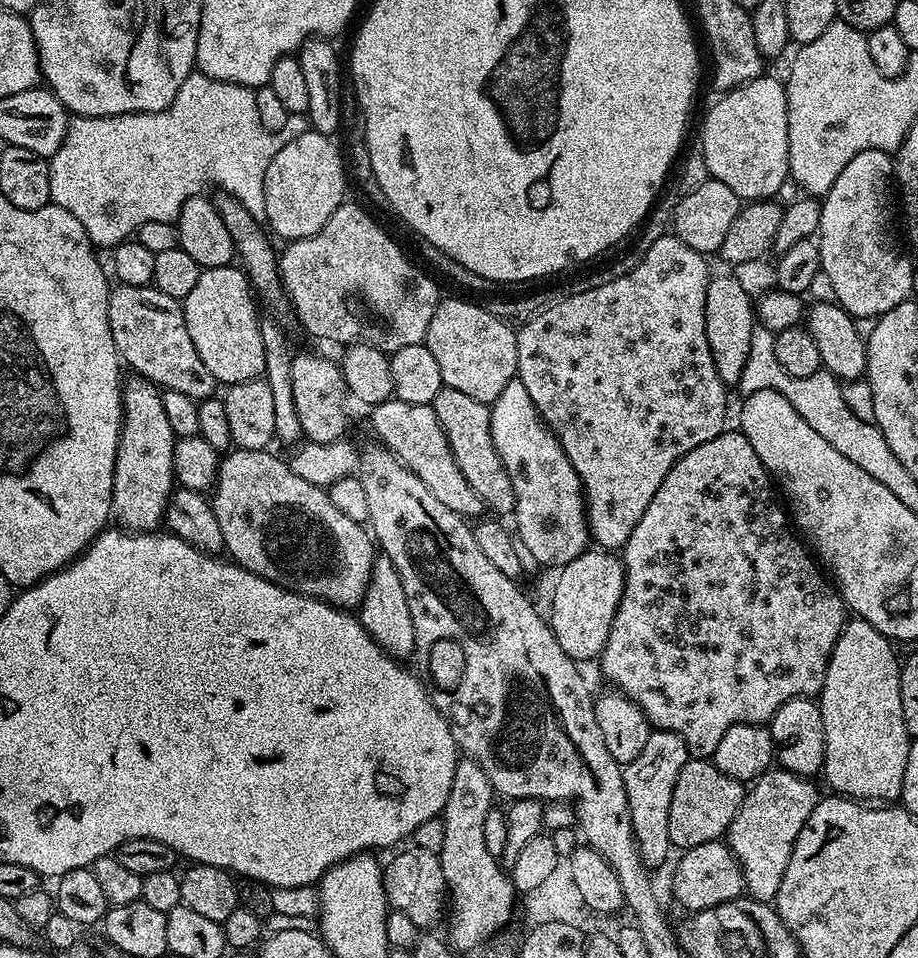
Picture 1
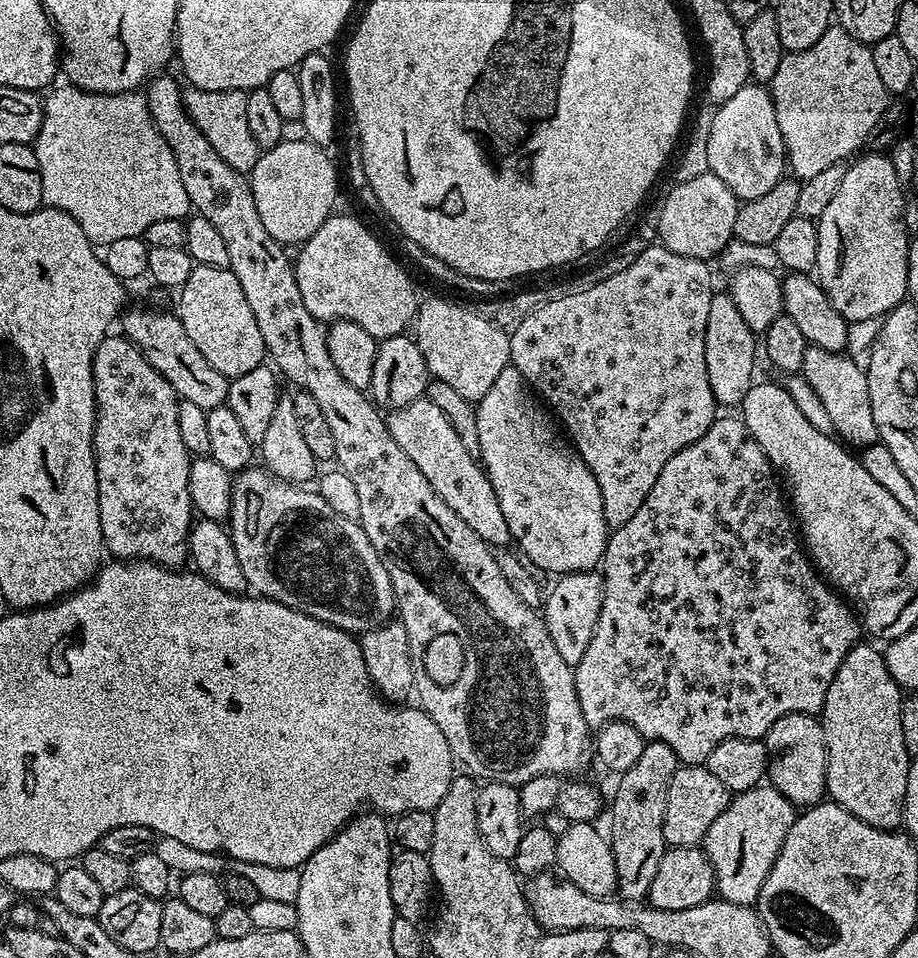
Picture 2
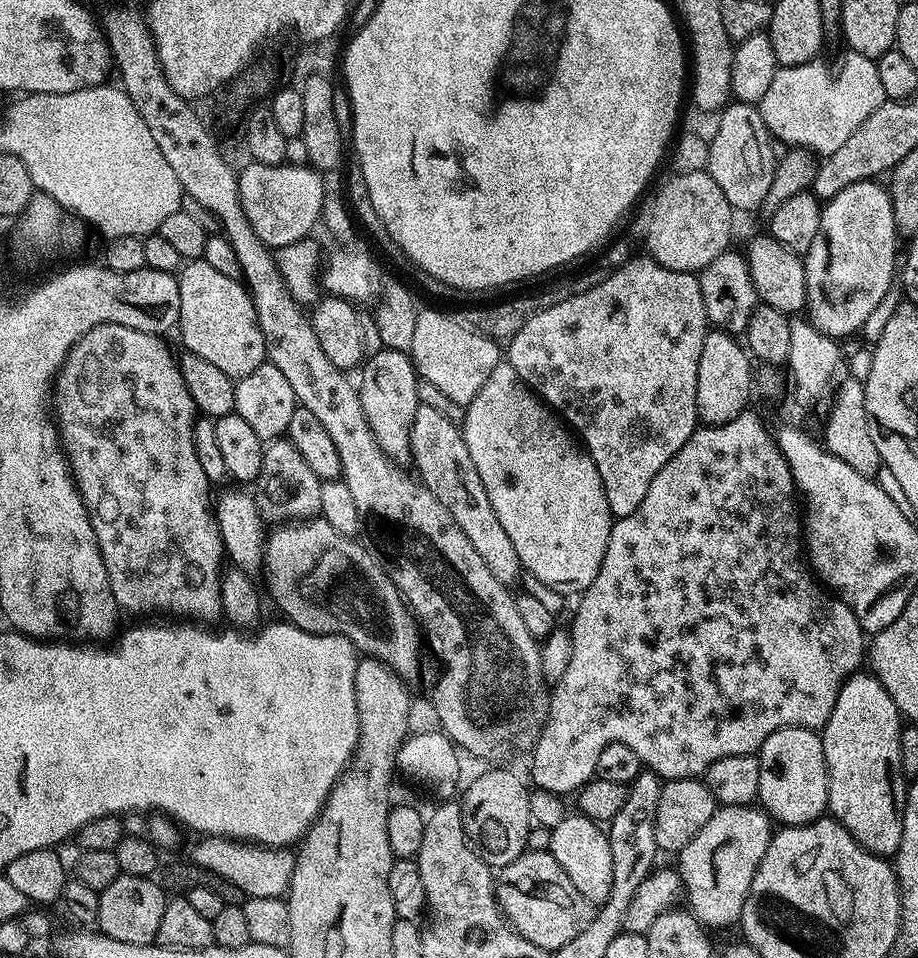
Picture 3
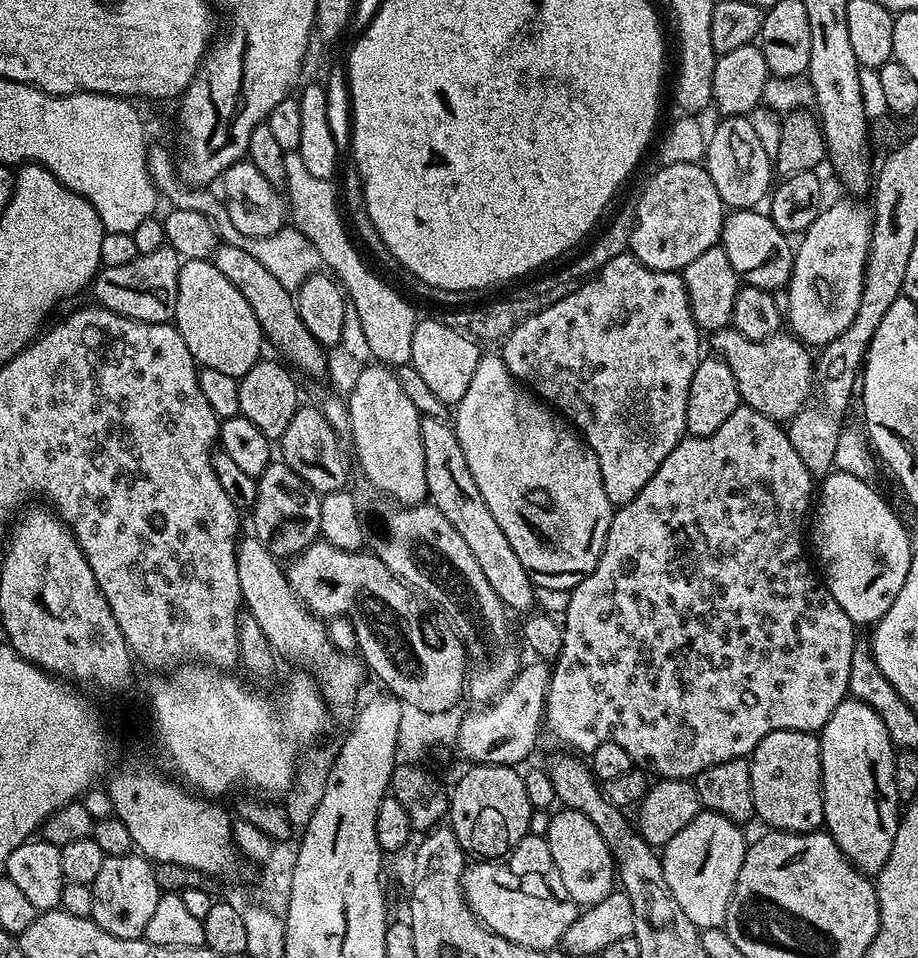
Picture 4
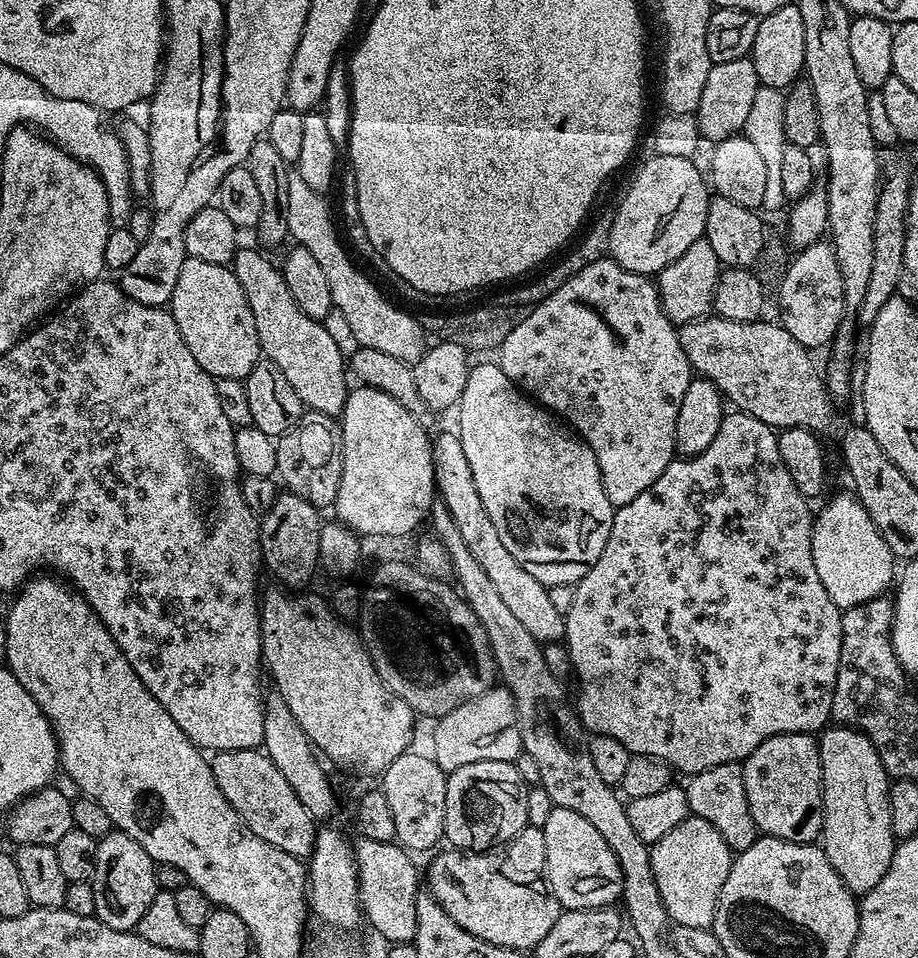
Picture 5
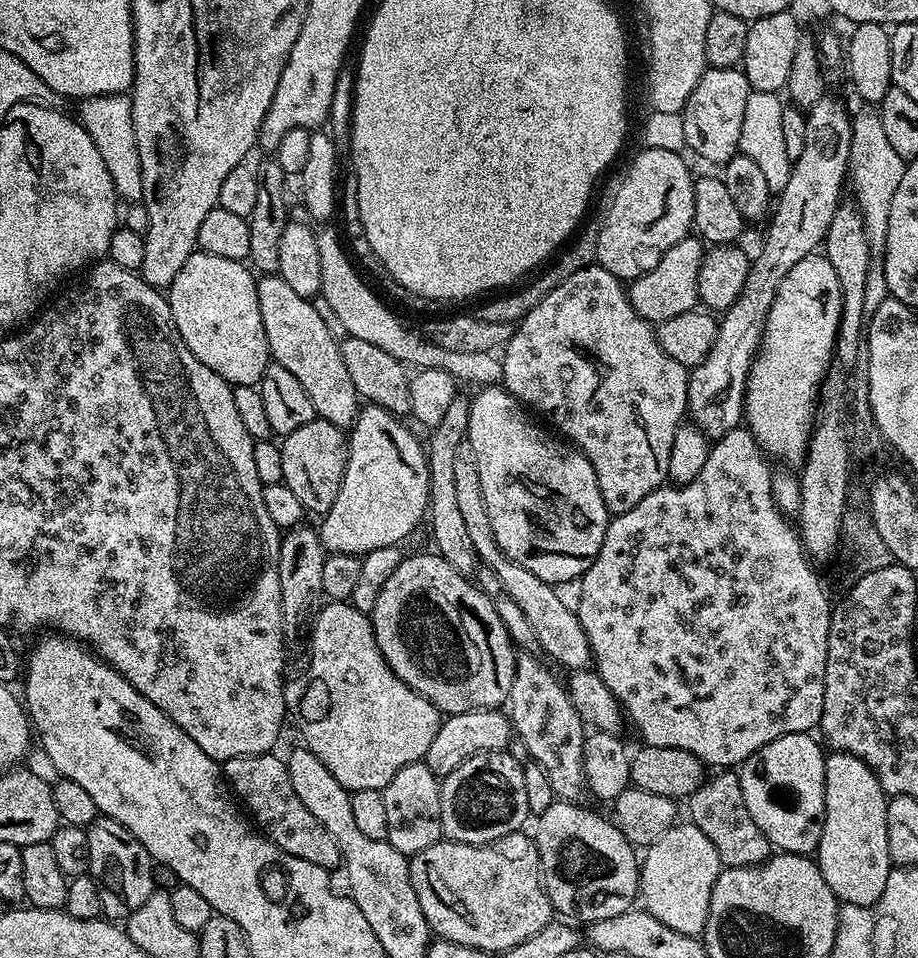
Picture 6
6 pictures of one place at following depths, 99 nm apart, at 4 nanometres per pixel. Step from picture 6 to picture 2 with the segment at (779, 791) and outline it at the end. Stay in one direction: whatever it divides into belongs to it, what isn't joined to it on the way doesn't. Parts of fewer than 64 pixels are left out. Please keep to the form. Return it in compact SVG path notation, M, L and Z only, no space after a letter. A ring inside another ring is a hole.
M801 712L786 714L774 722L767 734L768 771L771 787L777 788L794 806L811 806L825 799L828 783L828 751L824 741L824 725L816 716Z

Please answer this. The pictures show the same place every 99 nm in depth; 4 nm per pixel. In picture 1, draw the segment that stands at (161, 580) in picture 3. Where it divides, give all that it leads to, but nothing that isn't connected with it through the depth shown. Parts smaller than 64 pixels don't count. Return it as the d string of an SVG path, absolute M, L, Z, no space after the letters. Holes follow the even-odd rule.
M133 375L132 381L123 385L124 425L120 431L120 445L114 462L114 490L112 491L112 516L121 529L129 532L154 532L163 525L164 517L169 511L168 499L174 489L174 446L177 437L170 428L162 406L161 389L142 376Z

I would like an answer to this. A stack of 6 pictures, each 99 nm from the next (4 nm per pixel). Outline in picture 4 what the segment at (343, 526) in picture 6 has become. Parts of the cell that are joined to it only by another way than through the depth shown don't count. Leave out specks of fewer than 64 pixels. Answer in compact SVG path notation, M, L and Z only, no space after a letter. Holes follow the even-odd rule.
M372 362L359 370L361 372L352 384L352 393L346 396L350 418L348 431L356 460L365 478L397 505L423 504L428 500L428 487L426 458L422 454L420 411L410 398L406 398L399 375L391 367Z

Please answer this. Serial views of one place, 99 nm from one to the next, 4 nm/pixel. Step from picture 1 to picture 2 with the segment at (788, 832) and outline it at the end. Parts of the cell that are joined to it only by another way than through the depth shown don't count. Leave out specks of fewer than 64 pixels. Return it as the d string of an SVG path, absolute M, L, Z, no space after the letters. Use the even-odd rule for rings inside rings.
M757 786L731 797L728 808L710 822L710 830L706 830L702 841L704 853L716 875L719 899L755 905L762 882L766 882L766 874L770 874L770 866L774 866L774 858L778 850L782 850L782 842L797 815L794 805L771 786Z

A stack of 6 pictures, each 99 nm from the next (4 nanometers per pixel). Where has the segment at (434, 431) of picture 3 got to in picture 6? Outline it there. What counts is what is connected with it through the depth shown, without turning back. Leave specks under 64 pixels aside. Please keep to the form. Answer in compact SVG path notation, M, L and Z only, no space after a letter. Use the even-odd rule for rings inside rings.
M467 442L458 446L458 454L454 458L454 486L458 489L458 510L466 522L466 530L470 534L470 542L474 542L477 557L483 563L485 560L496 571L499 587L511 600L518 602L518 610L526 614L526 622L530 622L535 647L540 647L549 661L557 660L564 670L588 668L593 663L592 651L575 611L565 607L565 604L557 599L553 585L538 578L538 574L530 574L526 566L518 566L514 561L505 558L504 551L496 545L490 526L490 514L486 514L486 502L482 498L482 482L478 479L476 458Z

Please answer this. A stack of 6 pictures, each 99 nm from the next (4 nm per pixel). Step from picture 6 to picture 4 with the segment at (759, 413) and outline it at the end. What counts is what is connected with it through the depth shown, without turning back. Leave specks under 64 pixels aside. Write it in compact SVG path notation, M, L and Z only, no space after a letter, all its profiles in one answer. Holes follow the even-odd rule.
M840 200L829 208L827 205L816 223L799 237L800 245L797 243L794 248L792 277L786 285L786 320L792 323L791 331L808 346L823 346L838 338L838 334L854 322L858 302L862 302L872 217L860 202L848 200Z

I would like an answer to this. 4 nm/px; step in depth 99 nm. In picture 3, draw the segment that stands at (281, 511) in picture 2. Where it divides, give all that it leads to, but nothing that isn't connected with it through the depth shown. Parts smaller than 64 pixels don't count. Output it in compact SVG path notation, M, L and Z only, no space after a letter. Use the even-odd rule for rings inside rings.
M313 518L303 522L292 522L280 526L264 544L264 566L262 577L268 583L272 600L289 616L295 627L309 634L339 632L350 638L357 653L373 660L387 661L400 673L401 677L416 676L420 672L420 656L416 653L418 625L399 592L392 586L392 579L384 573L384 567L372 557L364 545L355 539L339 536L323 518Z

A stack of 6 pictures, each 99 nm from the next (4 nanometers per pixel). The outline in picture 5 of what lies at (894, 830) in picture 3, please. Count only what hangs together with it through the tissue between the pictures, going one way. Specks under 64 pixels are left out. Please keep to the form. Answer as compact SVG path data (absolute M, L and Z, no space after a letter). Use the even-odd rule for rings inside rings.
M825 727L818 743L824 779L822 847L844 885L853 894L863 894L882 882L898 843L890 826L890 777L882 766L882 758L878 758L878 750L874 750L874 742L856 728Z

